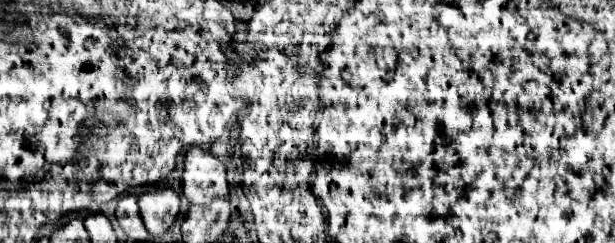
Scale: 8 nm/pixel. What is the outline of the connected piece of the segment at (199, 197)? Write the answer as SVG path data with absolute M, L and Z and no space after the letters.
M191 147L185 155L183 193L197 205L209 205L213 197L225 197L229 193L225 165L209 151Z

